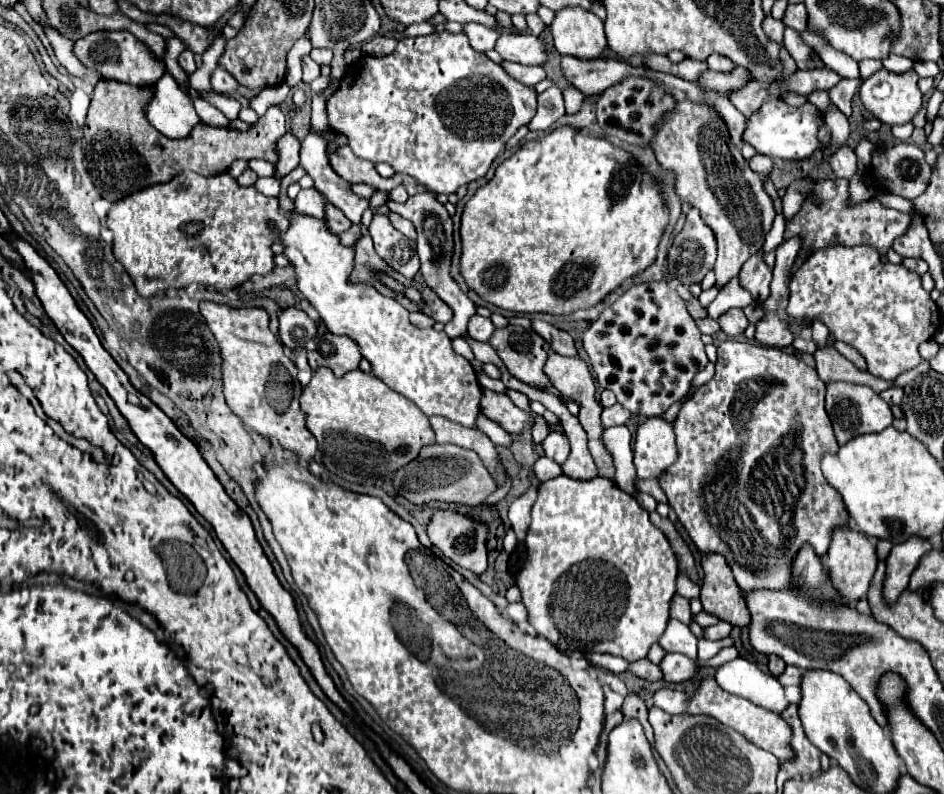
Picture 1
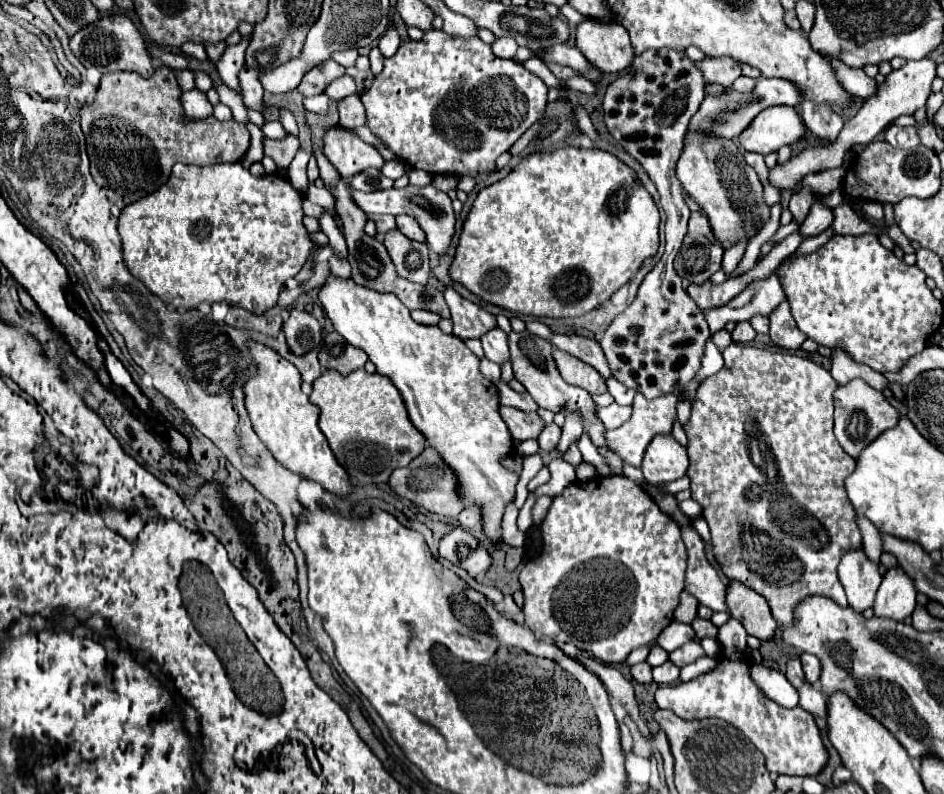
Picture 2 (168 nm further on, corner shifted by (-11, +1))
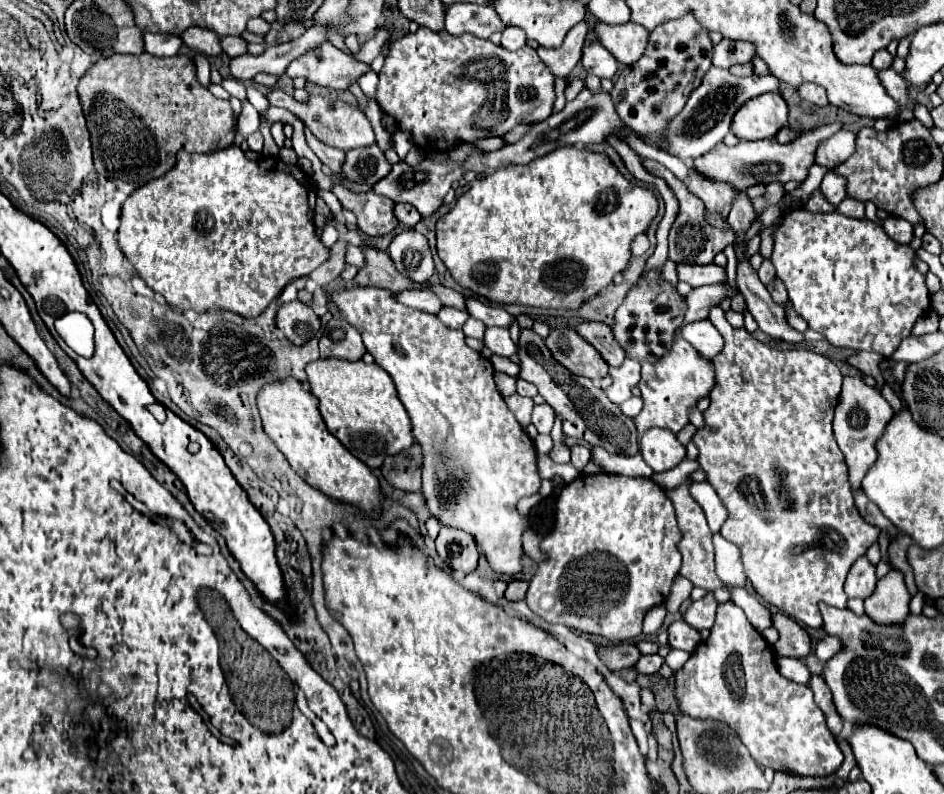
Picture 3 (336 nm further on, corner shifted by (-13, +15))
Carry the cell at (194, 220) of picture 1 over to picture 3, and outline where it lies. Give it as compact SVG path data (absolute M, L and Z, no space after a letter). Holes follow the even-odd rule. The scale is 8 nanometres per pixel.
M231 145L231 147L221 149L221 151L213 151L213 153L201 153L201 155L179 151L177 153L177 165L169 173L165 173L163 177L153 179L147 185L139 187L123 203L121 227L119 227L119 247L125 253L125 257L131 261L131 265L137 269L139 277L155 293L161 293L167 299L169 305L175 305L181 311L187 311L187 309L203 311L203 309L219 307L219 309L227 309L227 311L233 311L233 313L239 313L243 317L251 319L251 317L257 317L261 311L265 311L269 307L269 303L283 291L283 287L291 279L307 277L311 271L315 271L329 257L329 249L317 239L315 225L313 225L315 199L317 199L315 181L307 173L303 173L297 165L285 165L279 157L249 161L245 157L245 153L241 151L241 147L237 147L237 145Z

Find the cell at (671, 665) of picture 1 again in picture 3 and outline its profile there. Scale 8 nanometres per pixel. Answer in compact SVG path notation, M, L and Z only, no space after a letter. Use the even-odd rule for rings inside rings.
M641 655L639 665L635 665L635 667L637 667L639 673L651 675L651 673L657 673L661 669L661 665L663 665L663 657L659 657L659 655Z

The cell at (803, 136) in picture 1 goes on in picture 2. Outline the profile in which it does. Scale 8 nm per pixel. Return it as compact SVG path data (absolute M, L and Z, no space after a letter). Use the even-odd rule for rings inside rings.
M769 107L739 135L739 145L753 153L773 153L781 145L793 145L805 135L805 125L793 107Z

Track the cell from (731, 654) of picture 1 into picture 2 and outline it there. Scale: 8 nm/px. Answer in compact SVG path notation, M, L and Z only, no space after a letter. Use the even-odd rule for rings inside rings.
M689 641L683 647L679 647L673 653L669 653L669 661L673 665L677 665L677 667L683 667L683 665L693 663L699 655L705 655L705 651L701 649L701 645L697 641Z

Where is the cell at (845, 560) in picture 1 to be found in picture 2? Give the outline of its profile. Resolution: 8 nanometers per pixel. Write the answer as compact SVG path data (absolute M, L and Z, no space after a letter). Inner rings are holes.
M861 549L847 551L839 563L839 579L847 593L849 607L857 613L869 609L881 585L879 565L869 561Z

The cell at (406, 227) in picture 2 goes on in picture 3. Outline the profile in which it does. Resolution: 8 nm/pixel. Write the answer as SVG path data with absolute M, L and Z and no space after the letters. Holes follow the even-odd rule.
M397 203L395 205L395 217L399 217L399 221L405 227L415 227L421 221L419 211L413 205L407 205L407 203Z

